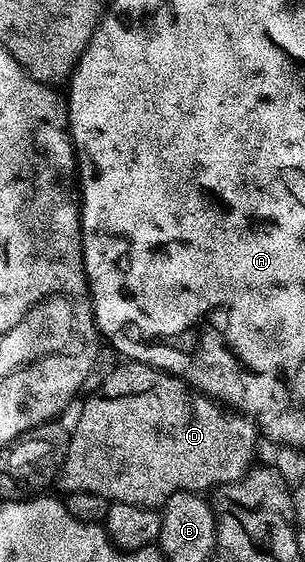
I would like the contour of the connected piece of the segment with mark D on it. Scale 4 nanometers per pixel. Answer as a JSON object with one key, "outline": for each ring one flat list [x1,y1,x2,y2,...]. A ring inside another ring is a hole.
{"outline":[[124,360,121,363,121,366,116,366,113,370,112,368,109,369,102,382,102,386,93,392,93,394,87,395,83,399,85,401,84,407,80,410,80,419,77,420,76,427,71,427,68,439,68,451,64,454,64,463,61,464,58,475,58,486,61,486,64,492,68,494,90,492,94,496,102,496,109,504,121,502,122,504,160,508,163,507,166,500,170,500,170,496,174,496,174,492,178,492,179,490,208,492,217,486,225,486,231,482,236,482,242,475,248,473,250,467,253,465,252,449,256,446,256,438,258,439,257,427,249,419,221,408,207,394,201,394,200,391,193,390,187,382,182,381,181,378,176,378,172,374,167,374,165,370,148,366,144,362]]}

